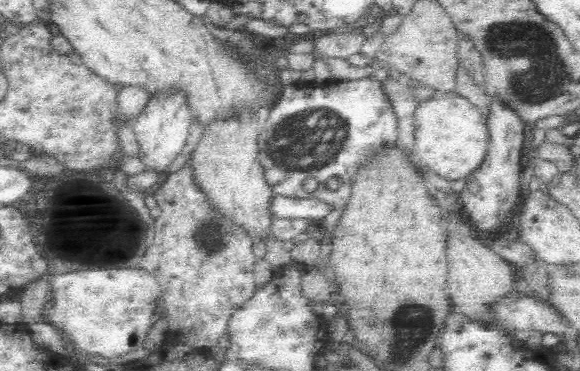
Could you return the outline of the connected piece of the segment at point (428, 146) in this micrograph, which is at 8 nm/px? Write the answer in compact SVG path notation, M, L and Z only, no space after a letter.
M436 90L433 94L426 93L420 99L428 99L420 105L416 105L416 113L412 115L414 145L413 155L416 155L428 169L436 171L442 177L448 177L448 180L457 180L470 175L478 164L484 159L488 143L487 119L477 106L468 103L468 99L458 94L457 91Z

